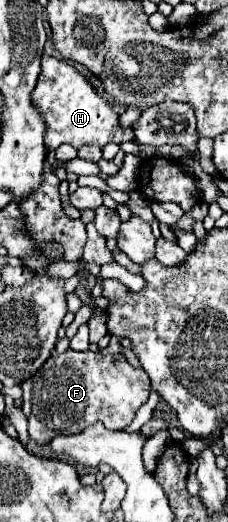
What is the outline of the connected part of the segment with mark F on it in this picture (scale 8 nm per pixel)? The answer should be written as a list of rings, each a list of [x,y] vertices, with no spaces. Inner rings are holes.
[[[67,350],[51,356],[39,368],[39,374],[27,378],[21,388],[29,436],[39,446],[49,444],[63,430],[67,430],[67,436],[79,434],[95,422],[103,422],[109,430],[125,430],[151,392],[147,374],[133,368],[123,354],[99,354],[93,350]]]

